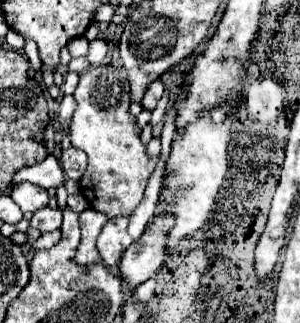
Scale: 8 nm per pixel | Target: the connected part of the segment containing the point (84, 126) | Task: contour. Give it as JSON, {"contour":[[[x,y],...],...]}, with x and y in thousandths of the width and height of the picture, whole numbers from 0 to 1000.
{"contour":[[[373,201],[313,207],[267,232],[247,307],[260,331],[233,381],[233,437],[240,455],[260,455],[293,480],[293,517],[267,554],[267,591],[320,653],[340,653],[367,678],[393,666],[433,666],[473,622],[493,548],[527,492],[487,486],[453,362],[427,350],[427,245]]]}

